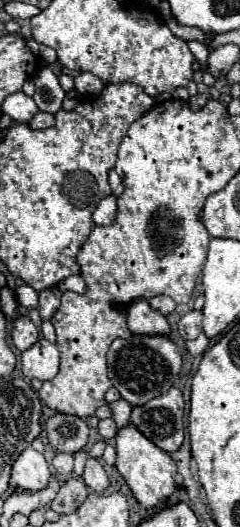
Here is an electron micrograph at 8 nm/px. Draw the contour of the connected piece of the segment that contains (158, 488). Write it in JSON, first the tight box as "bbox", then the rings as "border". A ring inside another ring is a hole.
{"bbox":[116,424,176,508],"border":[[[126,424],[124,428],[118,430],[116,452],[118,452],[116,470],[122,474],[122,478],[130,486],[134,498],[144,508],[152,508],[152,506],[160,504],[162,500],[166,500],[174,492],[174,488],[176,488],[176,480],[174,480],[176,478],[176,464],[174,464],[174,460],[164,450],[158,450],[158,446],[154,446],[154,442],[150,442],[136,426]]]}

